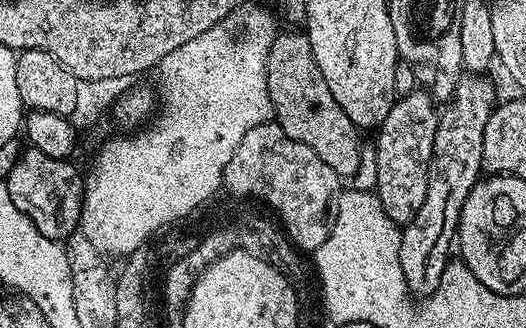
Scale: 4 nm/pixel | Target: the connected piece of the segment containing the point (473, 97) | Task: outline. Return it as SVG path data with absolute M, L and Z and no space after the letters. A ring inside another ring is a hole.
M468 74L461 77L460 83L457 84L456 90L453 92L450 101L443 107L440 114L440 123L438 128L434 132L434 152L432 153L432 159L430 160L430 168L428 169L428 187L426 188L426 200L422 200L422 208L418 208L418 212L414 216L412 222L407 223L403 227L400 236L400 259L402 260L402 276L406 280L408 285L409 295L415 296L417 299L423 300L428 295L434 293L438 288L438 284L442 280L442 272L450 261L450 255L448 255L448 249L453 249L454 239L456 238L456 228L460 224L460 213L462 212L462 204L466 204L466 196L470 196L470 192L474 188L474 184L479 182L482 177L482 171L484 170L484 161L482 160L482 136L486 136L486 120L490 120L494 107L497 105L498 97L496 98L496 90L492 87L492 82L488 79L488 76L481 76L478 74Z

